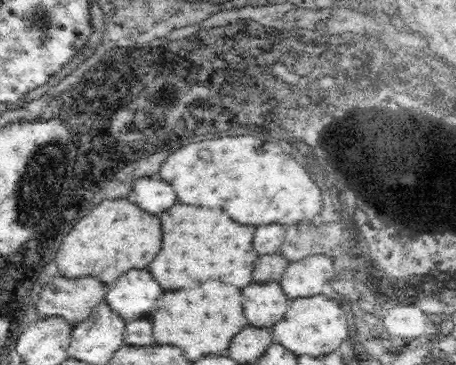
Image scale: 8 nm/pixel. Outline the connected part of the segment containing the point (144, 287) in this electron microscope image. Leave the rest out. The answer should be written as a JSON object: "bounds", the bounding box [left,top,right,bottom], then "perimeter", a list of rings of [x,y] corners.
{"bounds":[105,269,162,322],"perimeter":[[[132,269],[107,285],[105,301],[125,322],[150,317],[158,309],[162,287],[146,269]]]}

